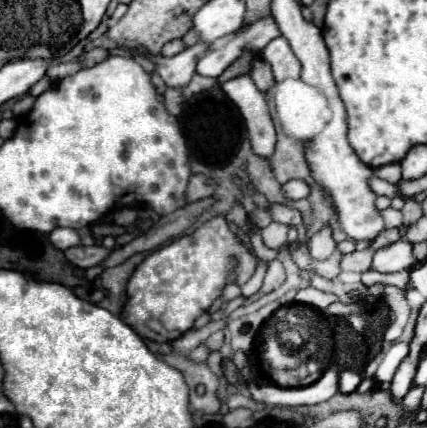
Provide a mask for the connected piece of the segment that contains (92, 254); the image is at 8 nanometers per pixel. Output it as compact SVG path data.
M72 246L66 250L66 260L78 268L98 266L110 252L102 246Z

